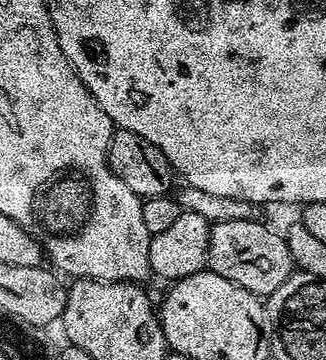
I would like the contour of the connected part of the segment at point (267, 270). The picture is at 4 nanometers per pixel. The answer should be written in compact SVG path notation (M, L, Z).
M262 220L211 223L206 268L259 298L280 290L296 271L292 254L288 254L285 235L281 231L273 232Z

